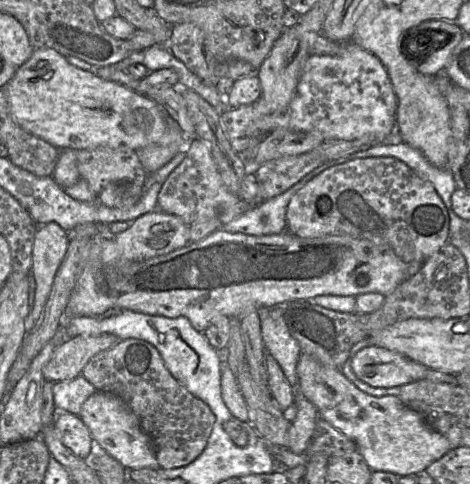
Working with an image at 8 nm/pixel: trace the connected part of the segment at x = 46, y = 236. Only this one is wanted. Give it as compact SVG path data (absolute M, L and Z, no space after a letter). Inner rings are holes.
M56 222L40 225L36 232L30 272L36 281L36 296L27 317L27 333L33 331L44 314L56 273L65 258L69 239L69 233Z

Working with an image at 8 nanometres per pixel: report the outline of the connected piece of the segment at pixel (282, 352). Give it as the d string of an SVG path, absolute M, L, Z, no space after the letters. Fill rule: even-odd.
M279 304L259 311L261 334L265 350L279 364L287 381L297 388L296 365L300 347L291 335L285 321L286 304Z

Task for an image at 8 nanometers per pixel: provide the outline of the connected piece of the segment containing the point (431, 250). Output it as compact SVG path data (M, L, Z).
M393 157L356 159L325 170L292 197L286 221L288 231L299 238L349 235L385 243L407 264L425 262L448 242L449 234L449 214L432 183Z

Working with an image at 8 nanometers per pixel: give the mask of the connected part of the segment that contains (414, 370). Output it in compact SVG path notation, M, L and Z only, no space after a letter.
M378 346L359 350L351 360L356 377L371 387L400 387L425 379L429 369L406 356Z

